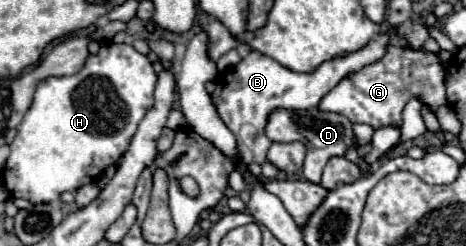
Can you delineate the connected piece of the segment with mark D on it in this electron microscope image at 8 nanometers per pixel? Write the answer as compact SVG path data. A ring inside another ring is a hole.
M316 108L304 110L304 112L292 112L292 110L276 110L270 114L270 120L266 124L266 134L272 142L302 142L306 146L306 160L304 160L304 176L306 180L320 184L322 170L326 162L334 156L344 156L348 148L358 148L352 122L342 114L332 112L320 112Z

